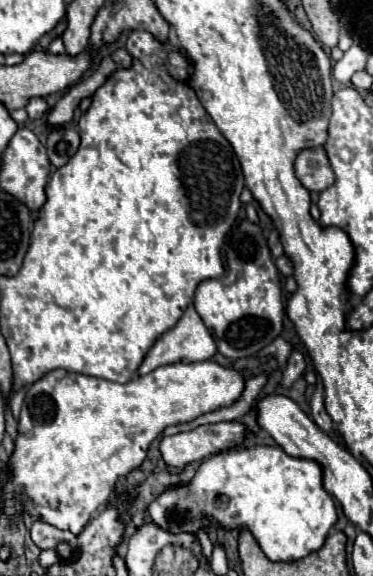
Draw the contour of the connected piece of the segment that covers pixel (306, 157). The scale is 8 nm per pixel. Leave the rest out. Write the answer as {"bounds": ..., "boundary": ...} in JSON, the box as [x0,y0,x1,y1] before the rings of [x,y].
{"bounds":[294,147,334,193],"boundary":[[[324,147],[300,151],[298,159],[294,161],[294,173],[308,191],[320,193],[334,183],[334,173]]]}

